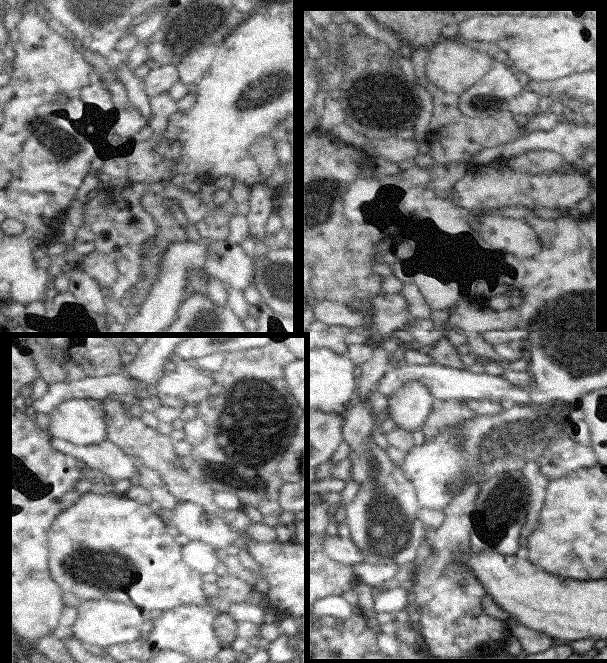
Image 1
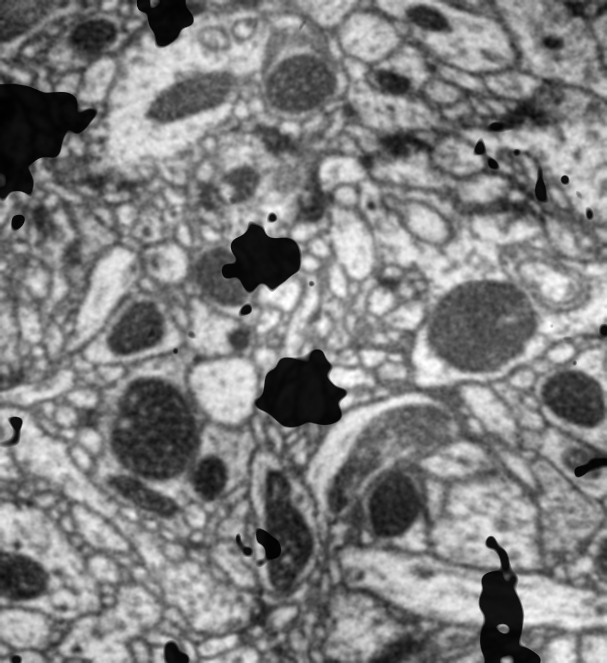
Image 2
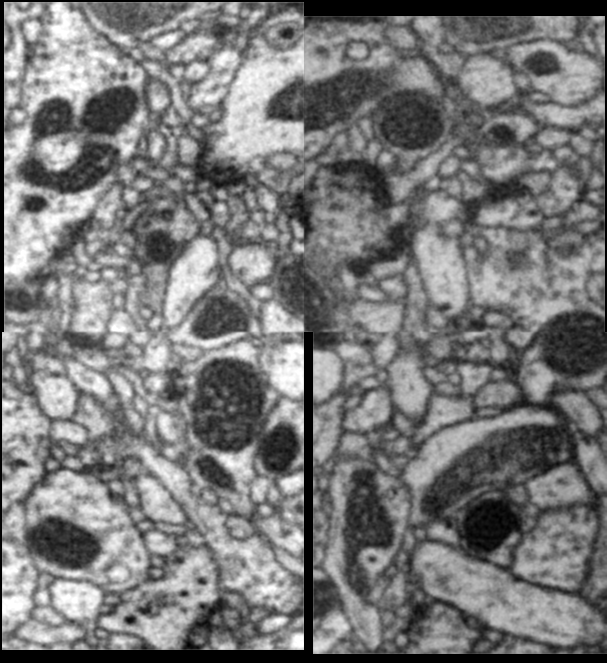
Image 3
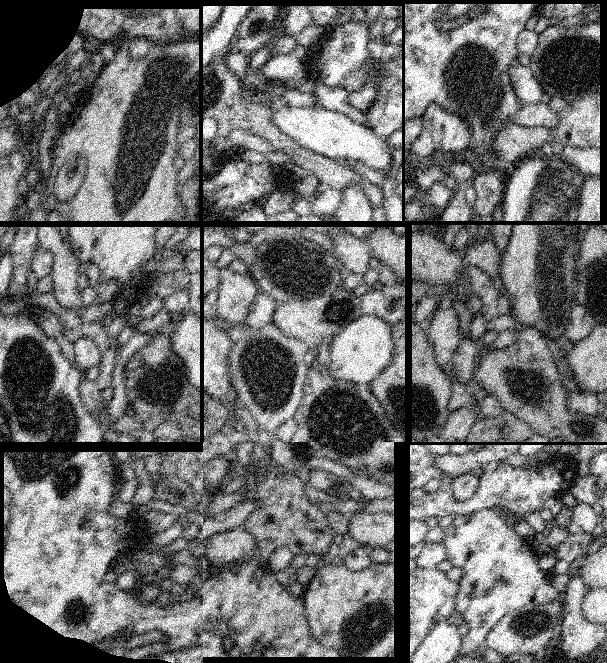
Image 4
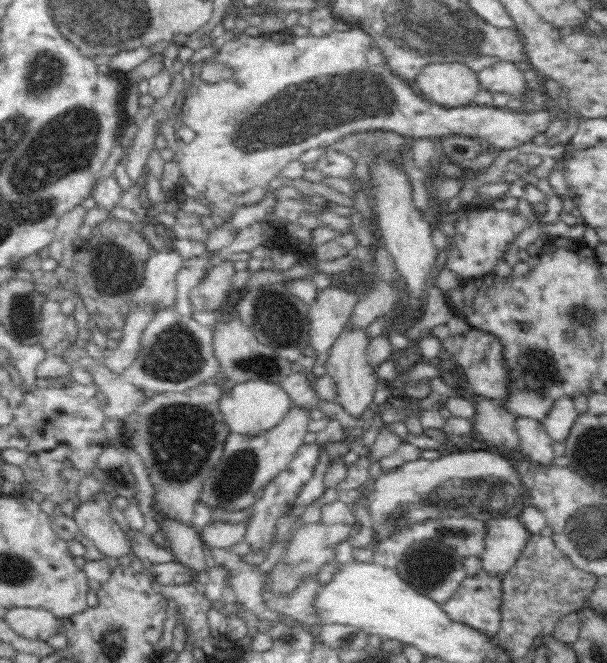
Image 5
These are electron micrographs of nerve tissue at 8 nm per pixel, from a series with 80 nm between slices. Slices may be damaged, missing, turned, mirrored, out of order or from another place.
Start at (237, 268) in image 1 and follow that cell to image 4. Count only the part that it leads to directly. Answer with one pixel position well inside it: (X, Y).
(236, 293)

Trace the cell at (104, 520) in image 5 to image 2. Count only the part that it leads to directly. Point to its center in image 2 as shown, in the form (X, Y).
(92, 529)

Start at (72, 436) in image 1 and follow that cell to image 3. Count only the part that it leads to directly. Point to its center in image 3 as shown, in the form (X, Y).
(58, 398)

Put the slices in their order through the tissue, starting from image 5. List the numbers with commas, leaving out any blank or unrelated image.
5, 4, 3, 2, 1

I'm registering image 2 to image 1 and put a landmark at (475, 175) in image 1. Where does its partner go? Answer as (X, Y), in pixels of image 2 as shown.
(390, 152)

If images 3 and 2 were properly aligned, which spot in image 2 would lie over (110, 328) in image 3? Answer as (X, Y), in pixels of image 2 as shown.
(24, 338)

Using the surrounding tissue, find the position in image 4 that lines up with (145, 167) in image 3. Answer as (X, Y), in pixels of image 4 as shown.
(92, 368)

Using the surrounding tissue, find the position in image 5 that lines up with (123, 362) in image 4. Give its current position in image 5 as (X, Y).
(116, 226)

